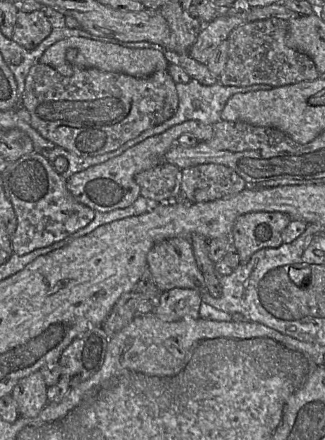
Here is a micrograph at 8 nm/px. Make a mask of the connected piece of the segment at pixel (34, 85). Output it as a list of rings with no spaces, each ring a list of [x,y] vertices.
[[[36,63],[25,80],[21,106],[30,114],[30,125],[55,146],[81,157],[96,156],[119,149],[144,131],[170,119],[178,110],[176,83],[167,70],[147,77],[134,77],[124,73],[107,72],[97,68],[73,66],[70,76],[63,76],[49,65]]]

